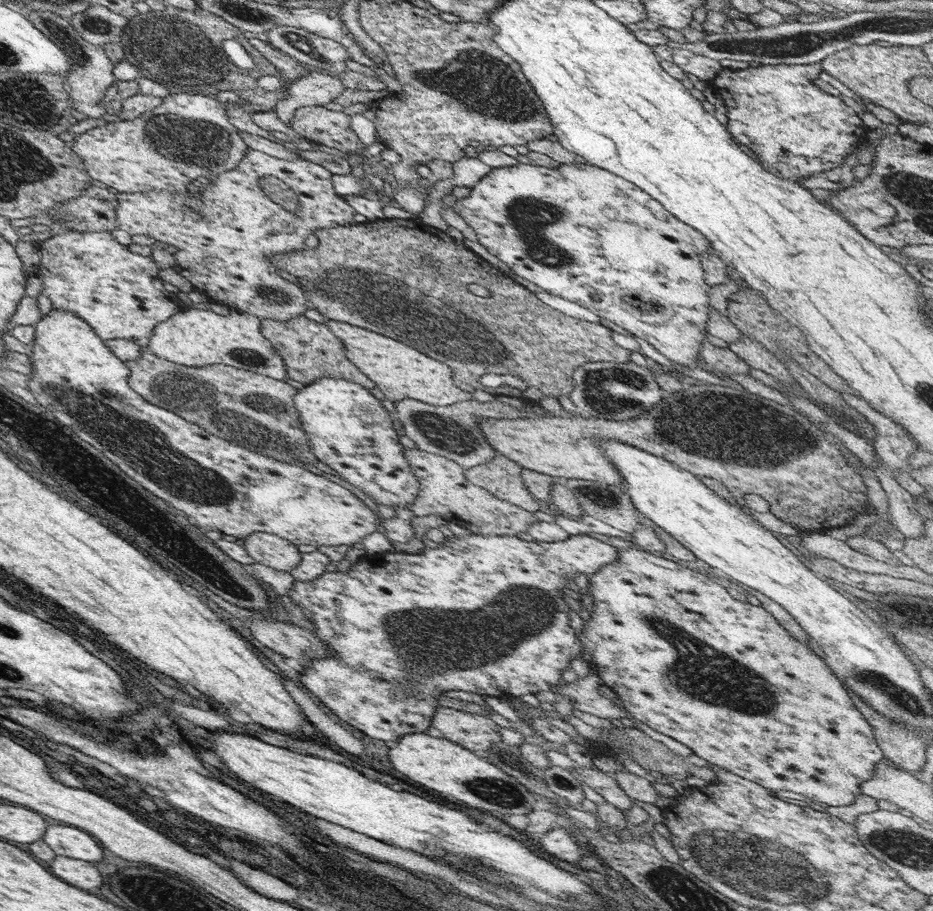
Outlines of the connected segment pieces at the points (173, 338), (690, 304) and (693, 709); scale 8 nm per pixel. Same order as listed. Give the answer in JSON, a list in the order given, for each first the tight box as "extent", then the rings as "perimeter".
[{"extent":[149,307,288,380],"perimeter":[[[185,307],[182,312],[174,314],[158,324],[149,339],[149,352],[166,361],[186,367],[206,367],[213,364],[224,364],[250,372],[276,379],[284,380],[288,377],[286,366],[280,354],[272,347],[272,344],[262,336],[260,319],[256,316],[241,311],[231,310],[230,314],[223,316],[211,310],[202,310]]]},{"extent":[451,163,713,368],"perimeter":[[[518,163],[514,166],[492,169],[490,174],[483,176],[476,186],[470,188],[470,193],[466,198],[458,199],[451,206],[466,221],[468,226],[474,229],[479,243],[498,260],[505,262],[510,270],[517,273],[518,276],[534,282],[536,286],[540,286],[546,292],[555,293],[556,296],[576,302],[576,304],[588,308],[602,319],[609,320],[632,335],[646,340],[674,363],[688,365],[691,368],[700,366],[698,355],[701,343],[705,340],[711,309],[709,294],[711,285],[706,284],[704,280],[700,253],[710,252],[713,246],[698,230],[694,230],[692,226],[678,220],[666,210],[666,207],[640,189],[639,186],[590,163],[560,164],[558,168],[544,168],[543,166]]]},{"extent":[575,547,885,807],"perimeter":[[[639,547],[619,548],[618,558],[602,566],[588,581],[594,611],[590,619],[584,621],[582,632],[575,631],[578,644],[582,645],[582,652],[587,650],[592,654],[591,666],[598,671],[603,683],[618,693],[625,709],[634,718],[685,744],[692,750],[692,754],[704,758],[710,764],[725,768],[773,792],[790,790],[806,796],[810,801],[827,804],[828,807],[845,807],[855,802],[861,793],[861,782],[866,782],[873,776],[876,764],[885,757],[877,745],[872,727],[823,658],[815,655],[802,642],[798,642],[765,608],[752,606],[751,602],[738,601],[730,596],[725,588],[714,584],[708,576],[694,572],[680,562],[670,562],[660,554],[642,551]]]}]

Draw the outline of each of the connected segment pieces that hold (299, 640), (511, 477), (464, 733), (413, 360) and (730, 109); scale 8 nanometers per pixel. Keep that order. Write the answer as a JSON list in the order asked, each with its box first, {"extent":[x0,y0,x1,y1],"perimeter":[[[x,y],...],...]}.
[{"extent":[247,619,330,666],"perimeter":[[[251,619],[247,621],[253,636],[264,646],[272,648],[283,657],[294,658],[308,666],[312,660],[322,660],[330,656],[330,649],[322,639],[316,639],[310,632],[290,622]]]},{"extent":[465,454,540,512],"perimeter":[[[502,454],[494,457],[488,463],[465,470],[468,482],[488,490],[500,500],[512,502],[528,512],[536,512],[540,504],[523,483],[523,467]]]},{"extent":[431,706,501,751],"perimeter":[[[438,706],[433,714],[431,726],[440,730],[442,736],[470,751],[488,751],[490,746],[501,742],[498,724],[484,714],[476,714]]]},{"extent":[326,319,472,406],"perimeter":[[[328,319],[326,326],[342,342],[348,360],[376,383],[376,387],[382,391],[387,400],[396,403],[413,399],[432,406],[448,406],[448,404],[472,399],[470,393],[454,385],[451,368],[428,358],[418,350],[380,334],[337,322],[337,320]]]},{"extent":[710,63,869,179],"perimeter":[[[820,63],[814,64],[766,64],[745,69],[723,68],[710,80],[711,86],[722,96],[728,117],[727,129],[739,145],[747,146],[757,154],[757,160],[766,171],[792,179],[801,179],[823,170],[842,166],[845,156],[852,153],[860,135],[869,129],[858,114],[840,96],[822,90],[812,80],[822,70]]]}]

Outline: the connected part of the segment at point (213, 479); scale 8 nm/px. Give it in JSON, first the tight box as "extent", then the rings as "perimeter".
{"extent":[28,310,379,546],"perimeter":[[[52,310],[46,315],[41,316],[40,321],[34,325],[35,339],[31,346],[32,357],[30,358],[33,364],[32,373],[29,375],[28,389],[31,390],[35,396],[38,404],[47,408],[54,416],[68,428],[84,440],[102,451],[106,458],[110,459],[116,466],[119,466],[129,477],[132,477],[136,482],[139,482],[147,491],[150,491],[155,497],[162,498],[164,502],[168,502],[174,509],[179,510],[188,518],[192,520],[197,526],[202,526],[206,532],[216,530],[221,534],[228,534],[228,536],[235,536],[239,542],[244,540],[246,536],[254,534],[254,532],[268,532],[268,534],[276,534],[280,538],[284,538],[296,546],[300,544],[311,544],[312,546],[359,546],[363,542],[366,535],[372,534],[378,530],[379,519],[378,514],[374,513],[360,498],[356,497],[350,490],[338,485],[335,482],[322,477],[321,475],[308,472],[301,466],[294,464],[287,464],[280,462],[274,458],[269,458],[266,455],[256,454],[256,452],[248,450],[243,445],[236,446],[236,443],[216,438],[216,435],[209,433],[206,429],[202,429],[192,423],[182,415],[178,415],[174,411],[164,409],[146,401],[140,394],[137,394],[130,388],[127,380],[130,376],[130,369],[124,364],[124,361],[116,357],[106,346],[106,343],[94,333],[94,329],[88,325],[82,318],[78,318],[76,314],[72,314],[68,310]]]}

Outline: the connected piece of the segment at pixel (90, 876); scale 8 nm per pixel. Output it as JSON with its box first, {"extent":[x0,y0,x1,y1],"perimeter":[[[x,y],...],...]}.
{"extent":[50,856,104,890],"perimeter":[[[56,856],[54,862],[50,864],[50,868],[52,868],[52,874],[56,874],[64,882],[78,886],[82,890],[98,890],[98,888],[104,886],[102,874],[98,870],[100,865],[95,863]]]}

